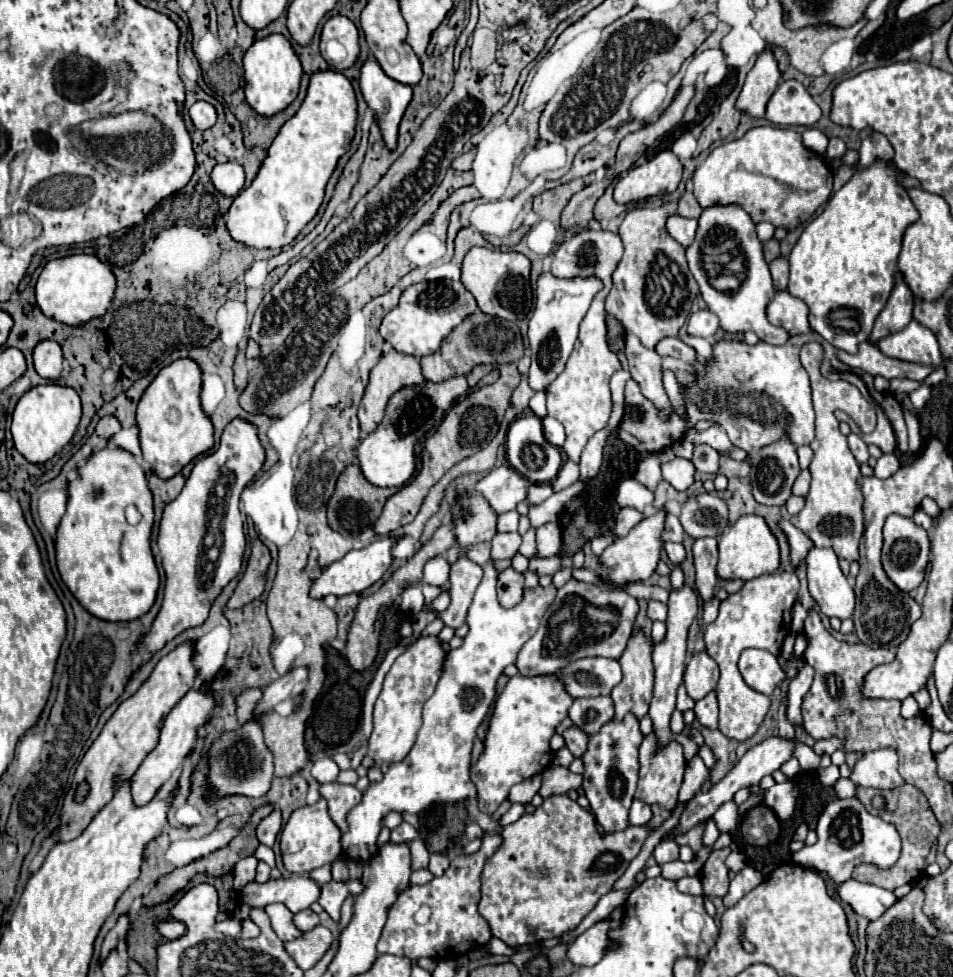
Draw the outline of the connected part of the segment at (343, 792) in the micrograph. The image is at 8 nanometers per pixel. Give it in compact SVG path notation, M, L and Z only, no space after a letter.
M339 782L321 784L321 796L329 804L329 814L341 832L347 832L347 812L361 802L361 792L355 786L345 786Z

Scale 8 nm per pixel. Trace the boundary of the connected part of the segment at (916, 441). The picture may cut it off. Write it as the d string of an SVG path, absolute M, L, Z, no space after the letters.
M905 414L905 420L907 420L907 428L909 428L909 452L917 453L923 443L919 422L915 420L915 416L909 416L909 414Z

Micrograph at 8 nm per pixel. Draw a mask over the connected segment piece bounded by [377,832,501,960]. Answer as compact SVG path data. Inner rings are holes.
M485 832L481 848L471 856L467 854L453 856L443 876L433 878L429 884L423 886L409 884L409 888L405 888L405 892L401 892L397 902L389 908L389 918L381 932L377 952L407 956L409 960L417 960L423 956L433 960L445 960L445 958L465 956L475 946L487 946L493 934L491 928L487 926L487 920L477 912L477 904L481 898L479 876L485 860L499 846L501 846L501 834ZM423 906L429 908L431 912L429 916L423 916Z

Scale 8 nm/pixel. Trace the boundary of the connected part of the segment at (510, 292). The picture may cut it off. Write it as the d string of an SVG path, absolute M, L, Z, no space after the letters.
M473 247L463 260L461 282L475 296L481 312L517 322L517 320L523 320L533 306L529 272L531 272L531 262L527 256L519 252L513 252L513 250L501 252L493 248Z

